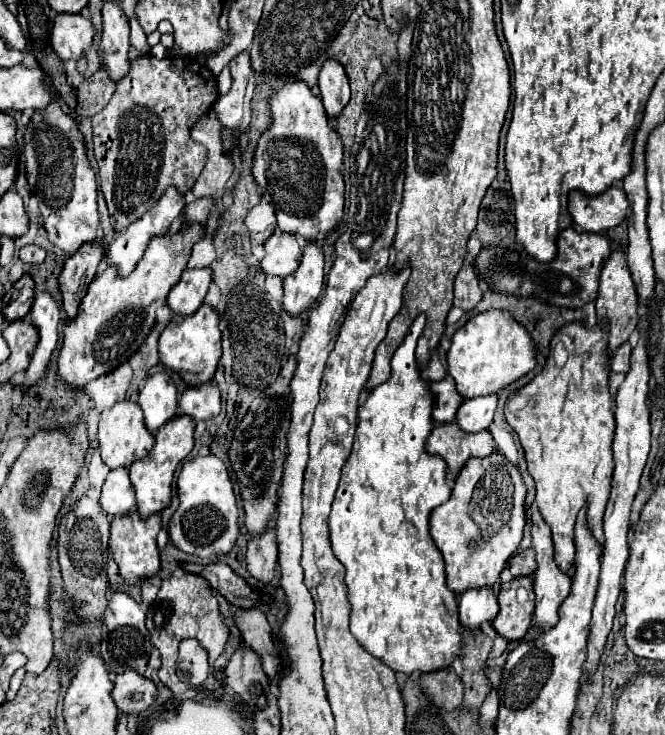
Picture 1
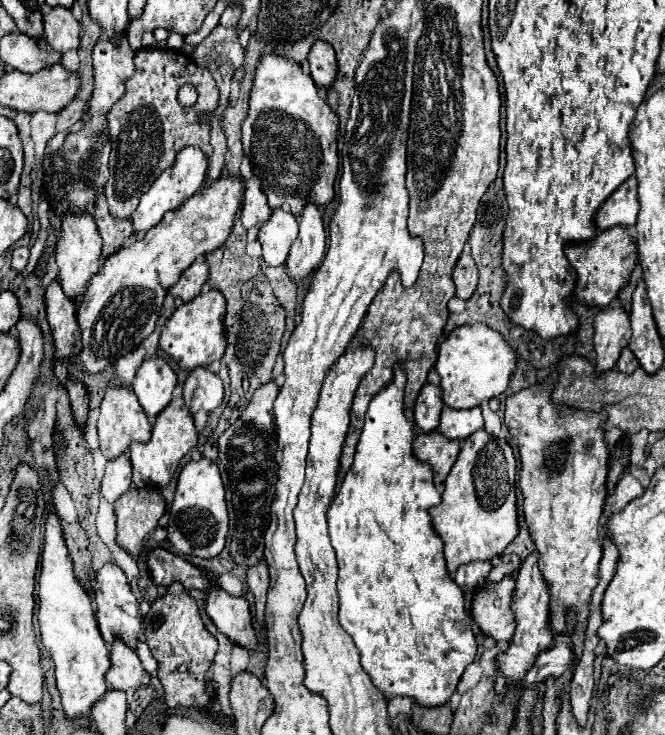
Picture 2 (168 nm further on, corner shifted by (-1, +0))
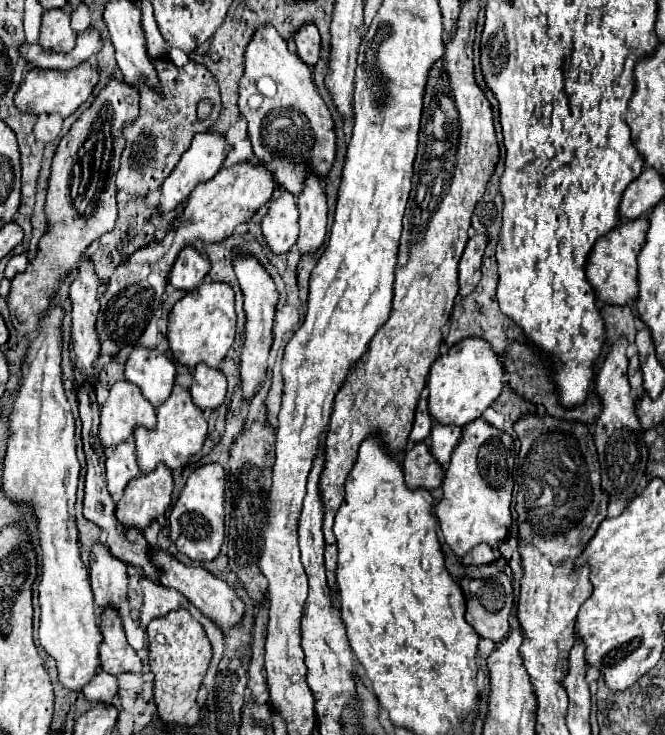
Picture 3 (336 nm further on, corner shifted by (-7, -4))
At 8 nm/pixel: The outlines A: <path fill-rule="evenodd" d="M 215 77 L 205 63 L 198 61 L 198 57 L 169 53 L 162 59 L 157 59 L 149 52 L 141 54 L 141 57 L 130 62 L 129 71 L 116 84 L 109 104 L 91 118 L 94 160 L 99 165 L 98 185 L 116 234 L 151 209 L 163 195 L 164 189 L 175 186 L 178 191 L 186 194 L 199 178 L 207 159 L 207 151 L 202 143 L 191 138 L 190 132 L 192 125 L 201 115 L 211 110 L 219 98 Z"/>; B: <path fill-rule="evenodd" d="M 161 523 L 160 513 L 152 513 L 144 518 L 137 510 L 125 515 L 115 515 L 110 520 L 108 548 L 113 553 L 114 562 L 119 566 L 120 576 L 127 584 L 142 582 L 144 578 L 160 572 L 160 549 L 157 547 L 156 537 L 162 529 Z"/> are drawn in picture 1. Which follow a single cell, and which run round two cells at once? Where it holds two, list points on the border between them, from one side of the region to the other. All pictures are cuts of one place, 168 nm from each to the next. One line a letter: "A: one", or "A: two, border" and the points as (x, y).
A: one
B: one

